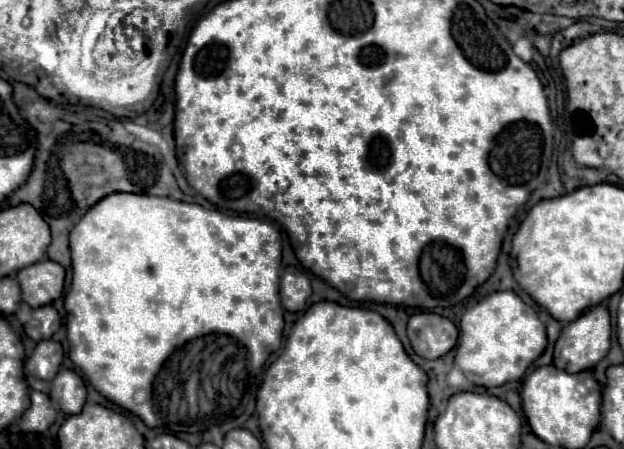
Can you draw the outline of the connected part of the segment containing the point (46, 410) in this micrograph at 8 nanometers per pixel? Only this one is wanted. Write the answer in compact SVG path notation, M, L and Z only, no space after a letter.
M31 391L31 407L21 415L19 429L25 433L43 433L55 421L55 409L45 393Z

